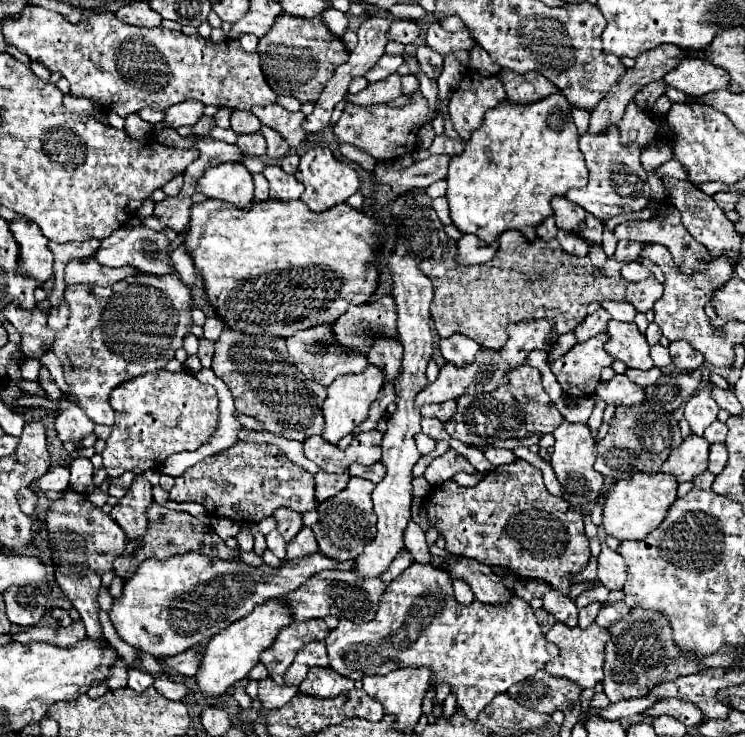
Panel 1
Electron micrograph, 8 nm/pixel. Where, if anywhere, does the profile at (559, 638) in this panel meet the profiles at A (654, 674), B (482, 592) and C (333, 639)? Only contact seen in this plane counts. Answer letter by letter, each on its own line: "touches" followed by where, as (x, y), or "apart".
A: touches (603, 655)
B: apart
C: touches (554, 645)

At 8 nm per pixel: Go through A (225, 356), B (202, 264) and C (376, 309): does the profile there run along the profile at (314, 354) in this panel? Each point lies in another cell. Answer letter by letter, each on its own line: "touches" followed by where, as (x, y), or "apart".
A: touches (293, 360)
B: touches (306, 328)
C: touches (341, 345)

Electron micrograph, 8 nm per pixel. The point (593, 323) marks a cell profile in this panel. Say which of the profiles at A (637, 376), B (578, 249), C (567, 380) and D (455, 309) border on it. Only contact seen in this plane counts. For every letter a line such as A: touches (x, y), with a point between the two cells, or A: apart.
A: apart
B: apart
C: touches (590, 337)
D: touches (580, 322)

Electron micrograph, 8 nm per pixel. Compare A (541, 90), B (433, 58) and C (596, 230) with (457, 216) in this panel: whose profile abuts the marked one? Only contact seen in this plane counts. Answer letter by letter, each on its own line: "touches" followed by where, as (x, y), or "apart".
A: touches (531, 103)
B: apart
C: touches (550, 202)

